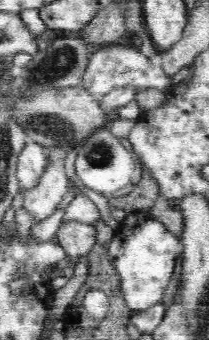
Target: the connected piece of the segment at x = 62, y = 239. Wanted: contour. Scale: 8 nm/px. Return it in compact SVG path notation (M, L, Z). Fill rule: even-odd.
M83 222L62 223L57 231L57 242L65 249L67 258L85 257L96 244L96 233L91 224Z

